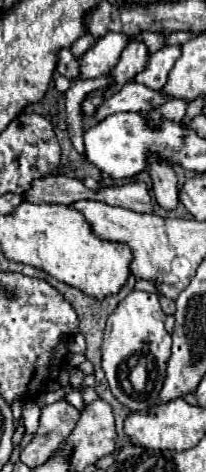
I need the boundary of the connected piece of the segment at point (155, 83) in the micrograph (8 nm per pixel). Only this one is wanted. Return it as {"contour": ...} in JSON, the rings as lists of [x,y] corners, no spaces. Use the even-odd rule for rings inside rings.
{"contour":[[[167,45],[161,47],[157,53],[153,53],[149,57],[147,69],[143,73],[139,73],[139,77],[135,77],[135,81],[151,87],[151,89],[161,89],[167,83],[169,71],[173,69],[175,61],[181,55],[181,45]]]}

